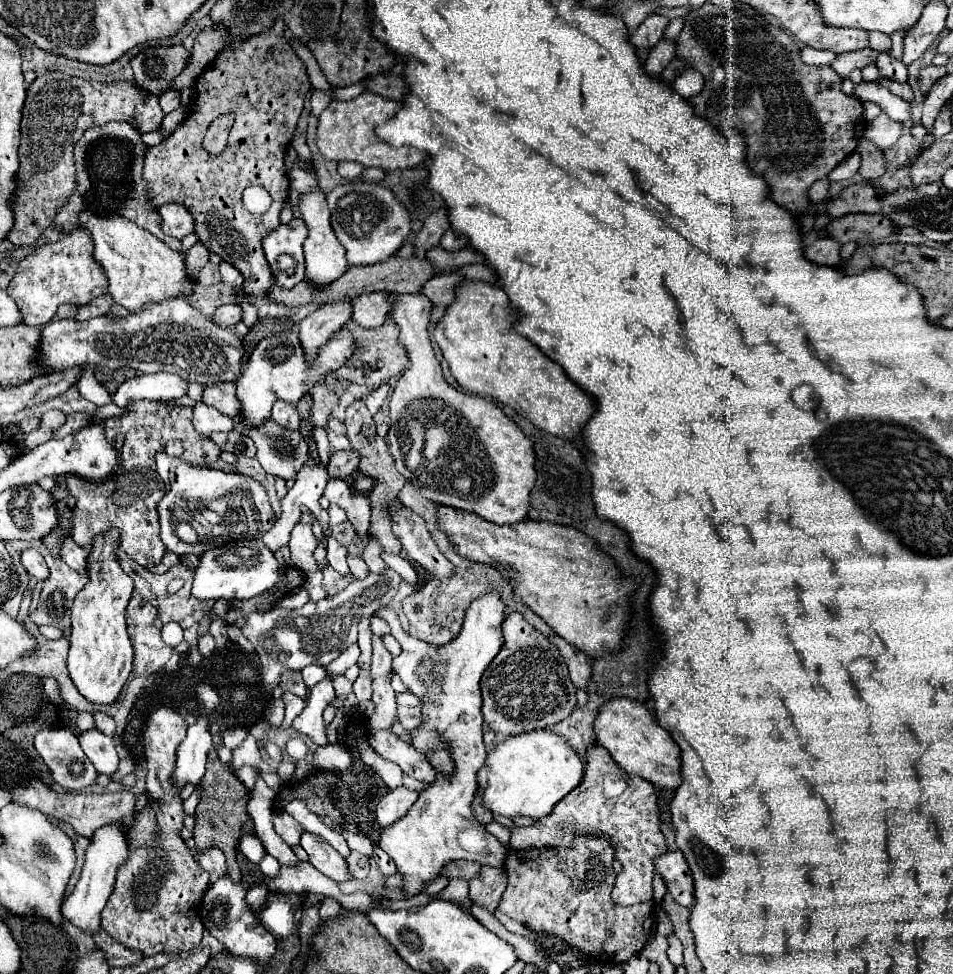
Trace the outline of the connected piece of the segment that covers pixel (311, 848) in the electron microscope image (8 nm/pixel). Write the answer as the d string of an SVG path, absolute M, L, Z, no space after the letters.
M303 833L299 845L305 849L305 853L307 853L307 857L309 857L309 863L311 863L317 871L321 871L321 873L327 875L329 879L333 879L335 883L341 883L341 881L351 879L349 873L347 873L345 859L343 859L325 839L321 839L319 835Z

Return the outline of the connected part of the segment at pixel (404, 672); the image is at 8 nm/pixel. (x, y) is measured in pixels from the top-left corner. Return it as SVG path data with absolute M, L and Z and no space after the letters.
M495 593L477 597L465 613L459 635L447 645L429 645L407 635L397 615L387 607L377 611L377 615L389 623L391 635L401 643L401 655L393 659L393 671L421 701L423 719L421 727L411 731L411 745L423 757L427 757L431 749L445 749L453 759L453 773L449 777L437 773L435 781L419 791L419 799L413 803L409 813L397 823L385 827L379 839L381 849L397 863L397 871L405 877L403 891L411 897L421 893L423 883L435 879L439 869L449 861L467 859L481 865L503 867L507 857L507 849L497 841L497 837L491 833L487 835L485 827L477 823L471 813L471 803L477 791L475 773L487 757L481 737L485 721L481 713L479 679L501 649L501 621L505 619L505 605Z

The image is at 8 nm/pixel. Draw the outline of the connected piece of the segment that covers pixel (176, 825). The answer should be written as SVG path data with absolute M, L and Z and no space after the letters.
M169 797L169 805L165 809L157 809L157 813L141 813L137 817L137 825L133 825L133 857L117 871L115 889L101 911L101 925L103 929L131 949L139 949L143 955L155 953L173 953L173 951L187 951L201 943L203 937L203 923L197 913L199 897L209 885L209 875L203 871L197 861L193 859L191 851L179 837L179 829L183 827L183 807L181 799Z

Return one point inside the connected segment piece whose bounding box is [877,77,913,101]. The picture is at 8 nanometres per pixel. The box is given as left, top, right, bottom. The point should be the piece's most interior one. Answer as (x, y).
(903, 90)

